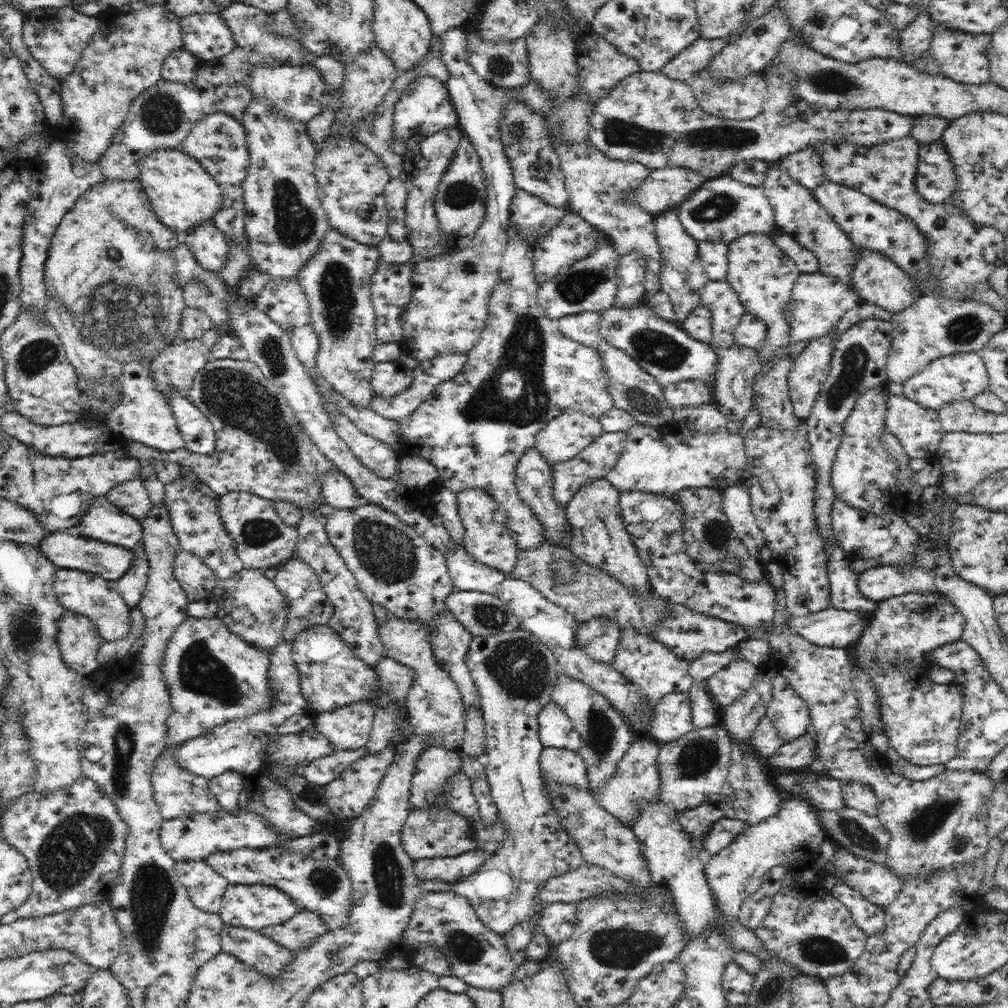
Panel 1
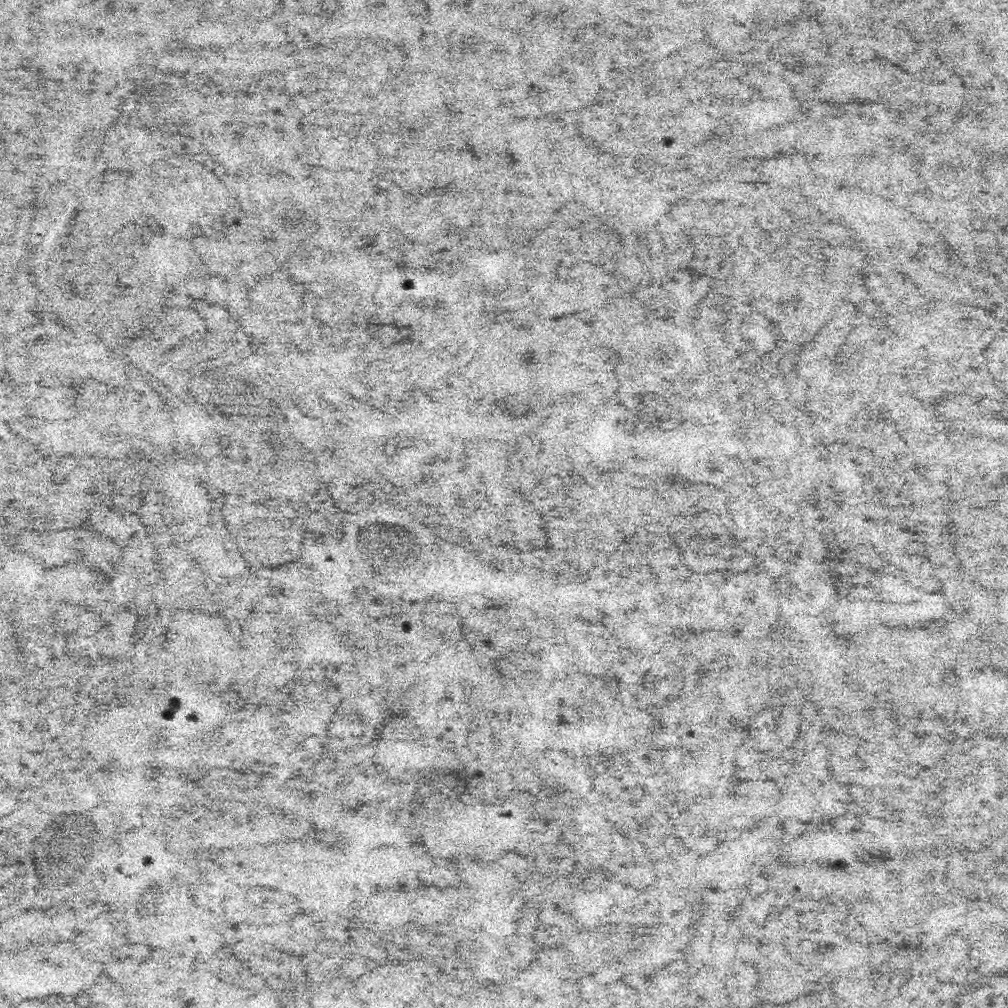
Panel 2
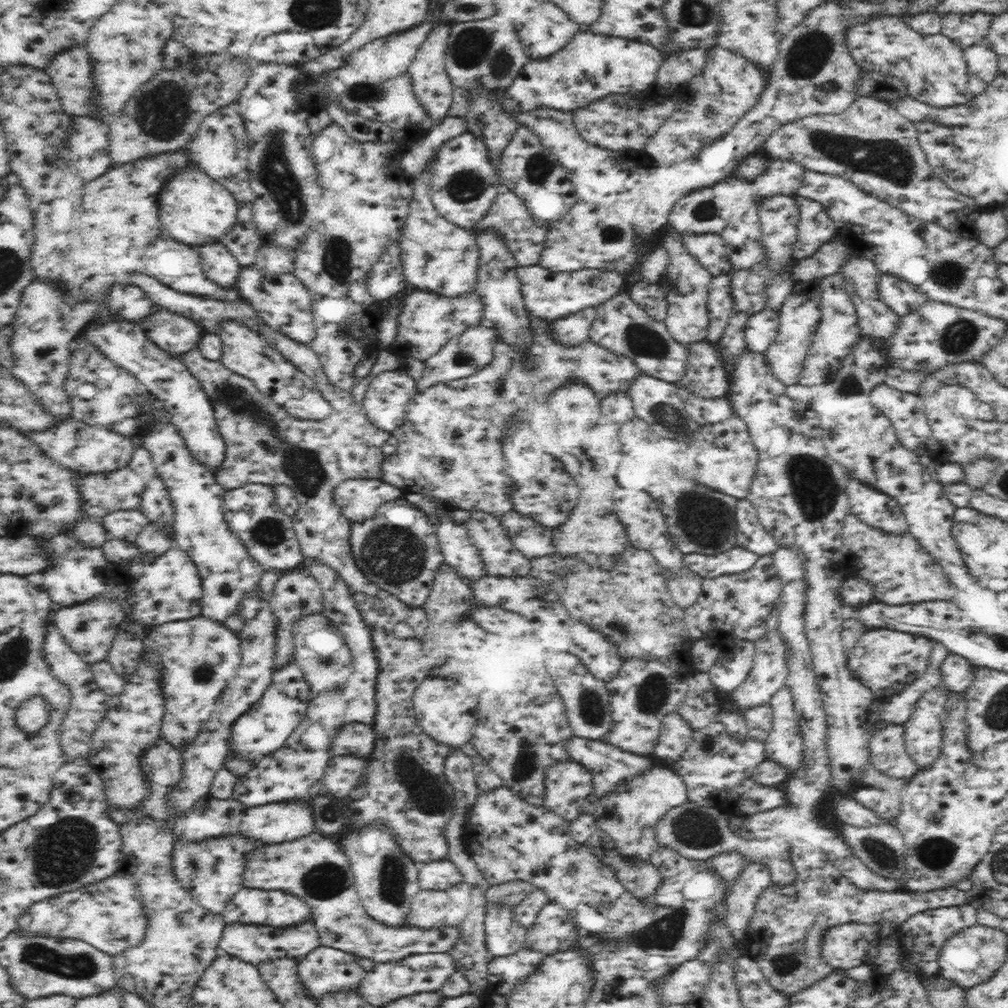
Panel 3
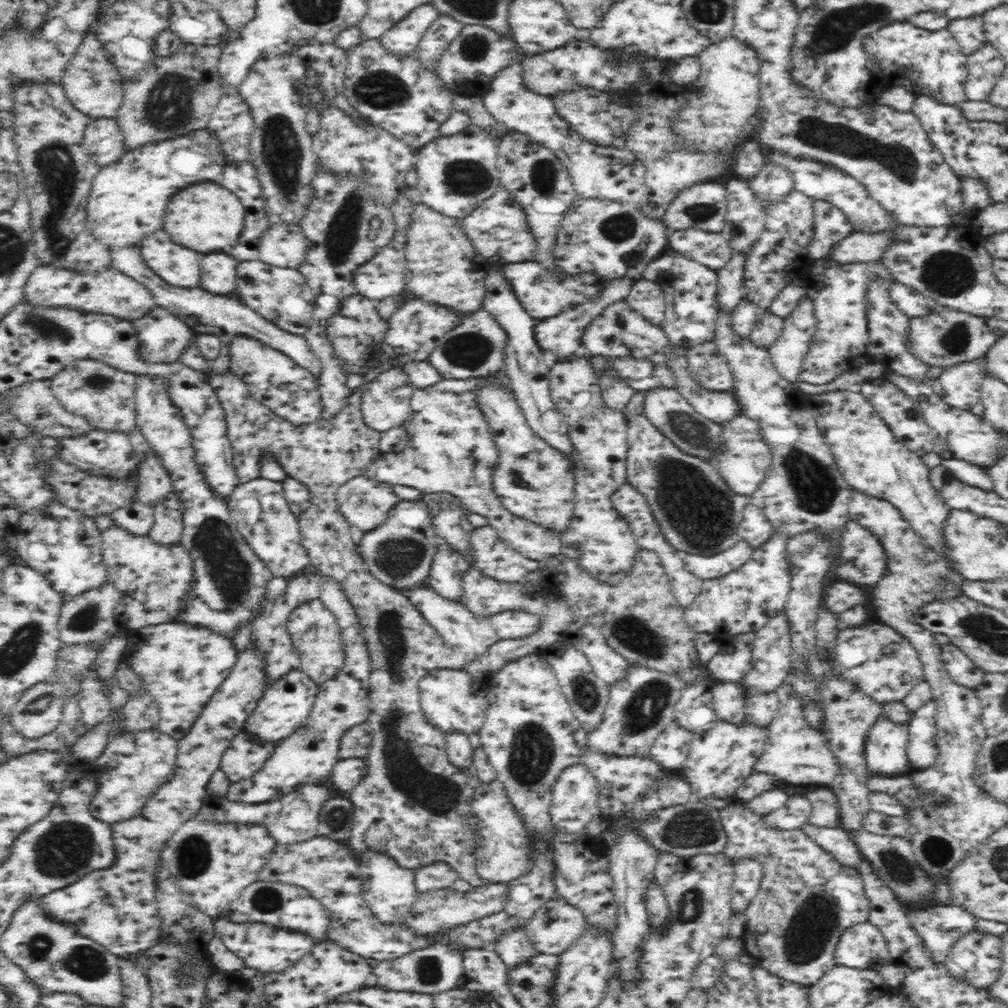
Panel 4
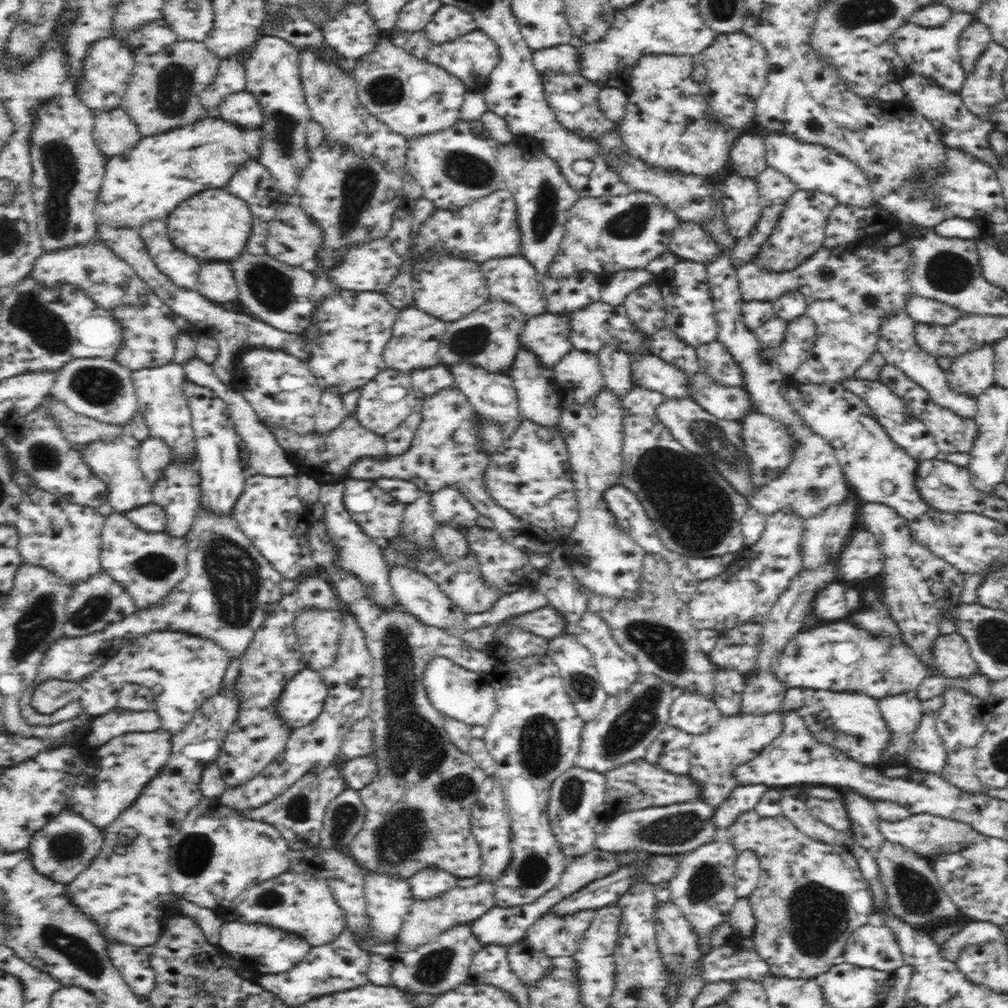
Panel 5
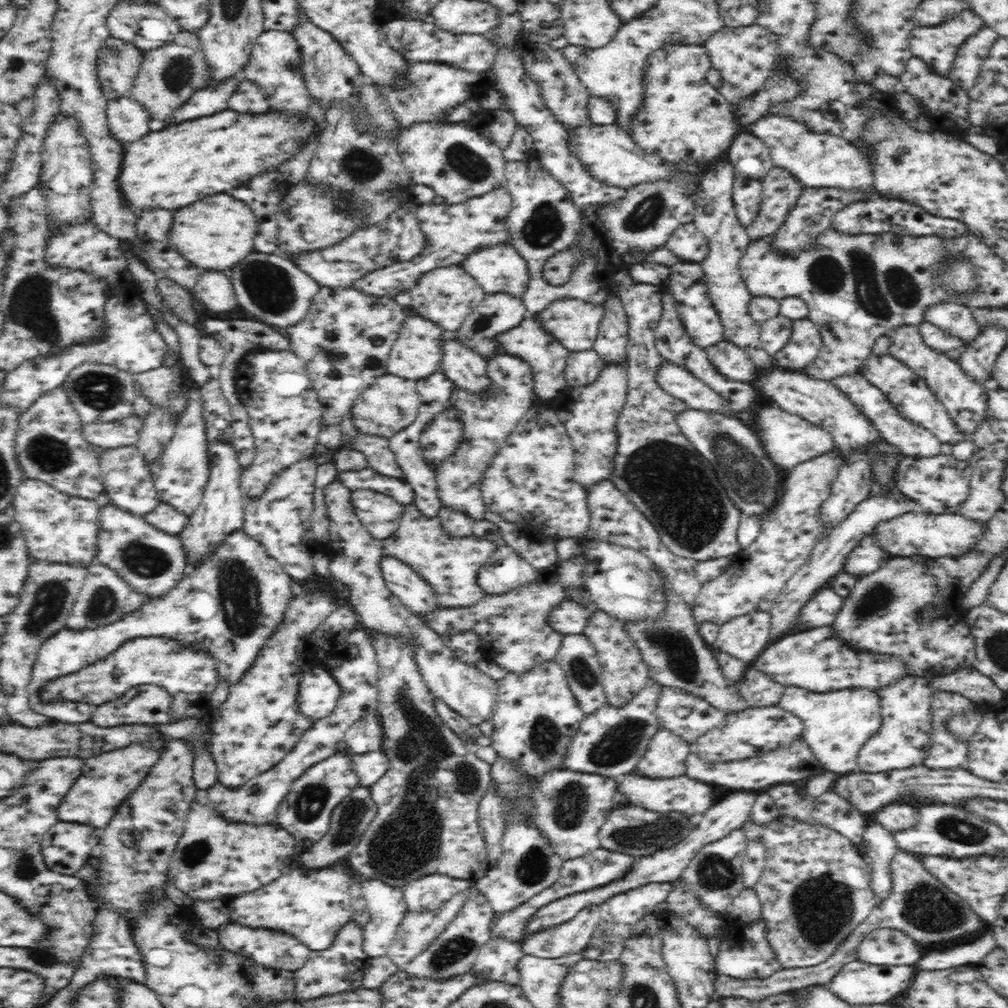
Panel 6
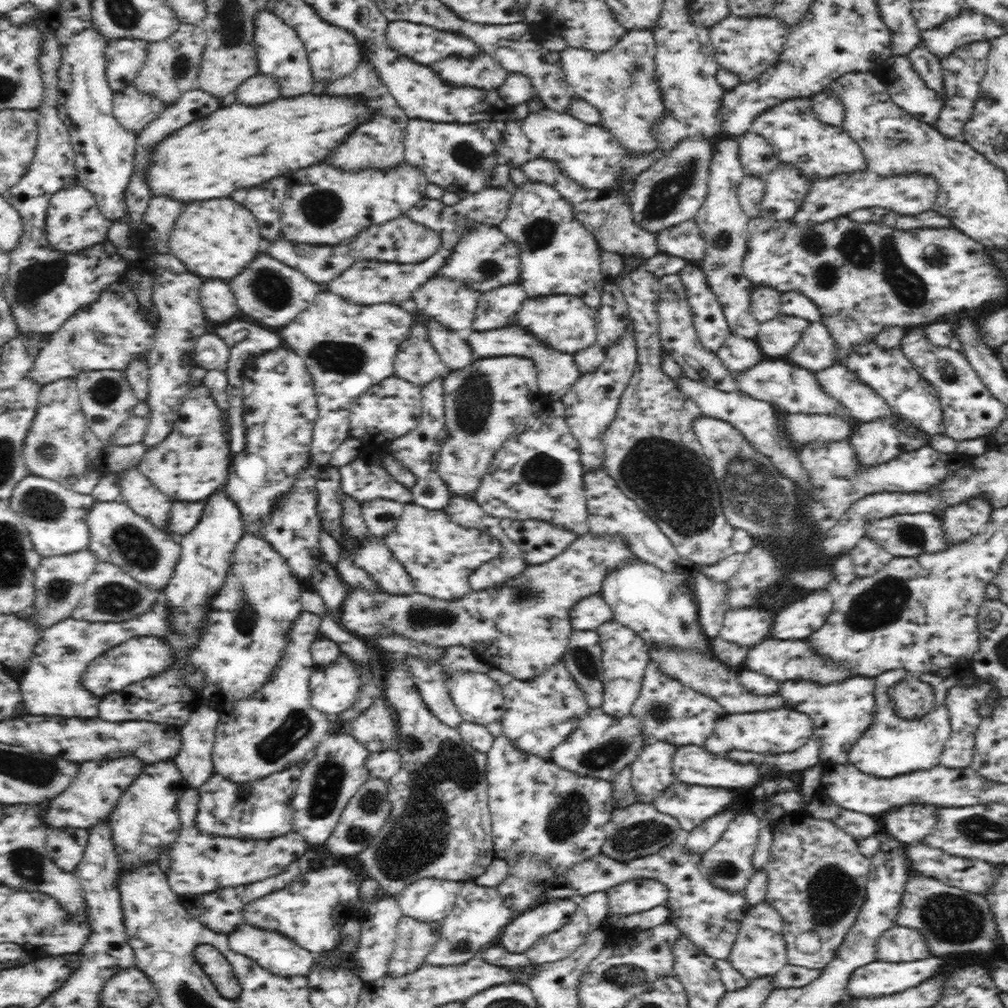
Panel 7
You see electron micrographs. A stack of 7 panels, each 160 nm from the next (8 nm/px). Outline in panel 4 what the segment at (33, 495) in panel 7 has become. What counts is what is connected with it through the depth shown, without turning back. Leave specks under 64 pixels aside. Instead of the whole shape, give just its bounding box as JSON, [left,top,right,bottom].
[8,501,106,599]

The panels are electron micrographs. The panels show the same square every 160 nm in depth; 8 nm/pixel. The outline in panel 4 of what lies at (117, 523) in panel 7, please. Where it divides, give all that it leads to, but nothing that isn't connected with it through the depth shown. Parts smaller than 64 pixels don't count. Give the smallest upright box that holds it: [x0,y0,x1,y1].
[101,525,194,628]

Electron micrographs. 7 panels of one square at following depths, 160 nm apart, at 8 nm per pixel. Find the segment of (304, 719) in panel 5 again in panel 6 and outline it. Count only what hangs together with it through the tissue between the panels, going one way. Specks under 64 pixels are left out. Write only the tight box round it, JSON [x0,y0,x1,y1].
[298,667,342,721]

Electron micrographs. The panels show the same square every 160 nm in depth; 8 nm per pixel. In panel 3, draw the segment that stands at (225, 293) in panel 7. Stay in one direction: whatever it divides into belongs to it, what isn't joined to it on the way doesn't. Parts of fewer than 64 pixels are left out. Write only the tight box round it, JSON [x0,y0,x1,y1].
[194,243,242,286]

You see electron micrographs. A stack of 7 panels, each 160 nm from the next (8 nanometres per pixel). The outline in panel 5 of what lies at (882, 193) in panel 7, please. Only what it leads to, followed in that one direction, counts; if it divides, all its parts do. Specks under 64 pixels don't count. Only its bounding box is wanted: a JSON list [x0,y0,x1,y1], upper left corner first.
[756,190,838,272]

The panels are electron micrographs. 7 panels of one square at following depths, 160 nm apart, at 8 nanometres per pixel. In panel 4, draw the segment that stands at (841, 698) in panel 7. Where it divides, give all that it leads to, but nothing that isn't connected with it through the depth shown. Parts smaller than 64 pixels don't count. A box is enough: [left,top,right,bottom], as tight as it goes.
[864,717,913,774]

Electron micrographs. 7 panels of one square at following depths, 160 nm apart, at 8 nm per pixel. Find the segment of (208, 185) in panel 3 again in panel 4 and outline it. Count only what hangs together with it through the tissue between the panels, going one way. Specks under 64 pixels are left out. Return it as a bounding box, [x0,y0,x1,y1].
[164,182,244,252]

